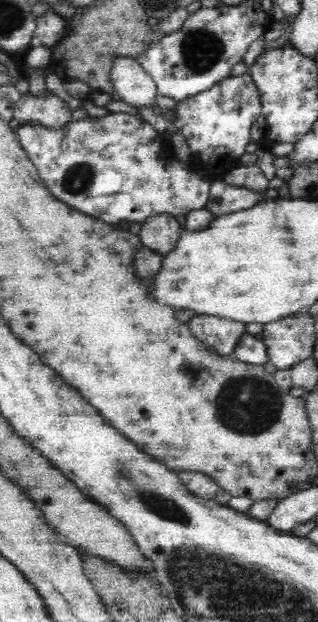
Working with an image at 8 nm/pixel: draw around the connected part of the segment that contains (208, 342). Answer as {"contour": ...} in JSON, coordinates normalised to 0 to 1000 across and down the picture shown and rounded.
{"contour":[[[610,506],[579,518],[601,545],[692,574],[736,576],[739,559],[780,540],[774,521],[682,508]]]}

